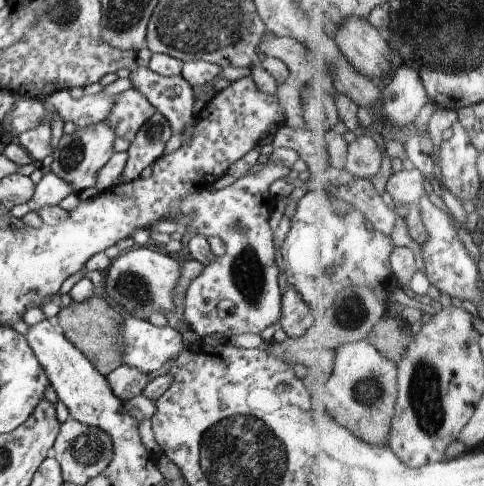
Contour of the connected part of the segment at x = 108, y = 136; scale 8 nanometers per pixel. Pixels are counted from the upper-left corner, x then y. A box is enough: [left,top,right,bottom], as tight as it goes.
[50,122,116,194]

